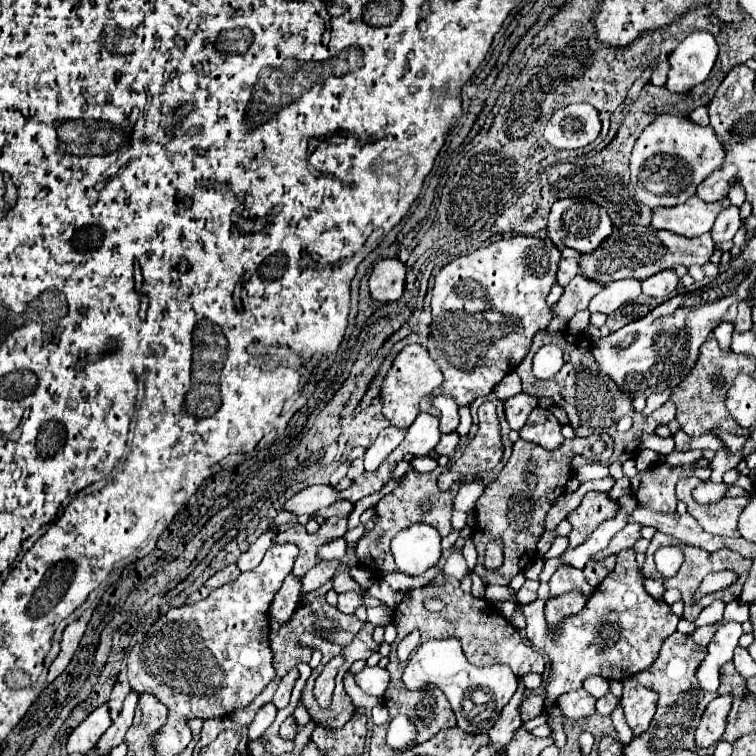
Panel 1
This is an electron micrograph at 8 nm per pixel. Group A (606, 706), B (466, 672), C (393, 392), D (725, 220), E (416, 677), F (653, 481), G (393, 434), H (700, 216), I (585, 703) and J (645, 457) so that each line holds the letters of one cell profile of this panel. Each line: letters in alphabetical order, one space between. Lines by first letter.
A
B E
C
D
F
G
H
I
J

